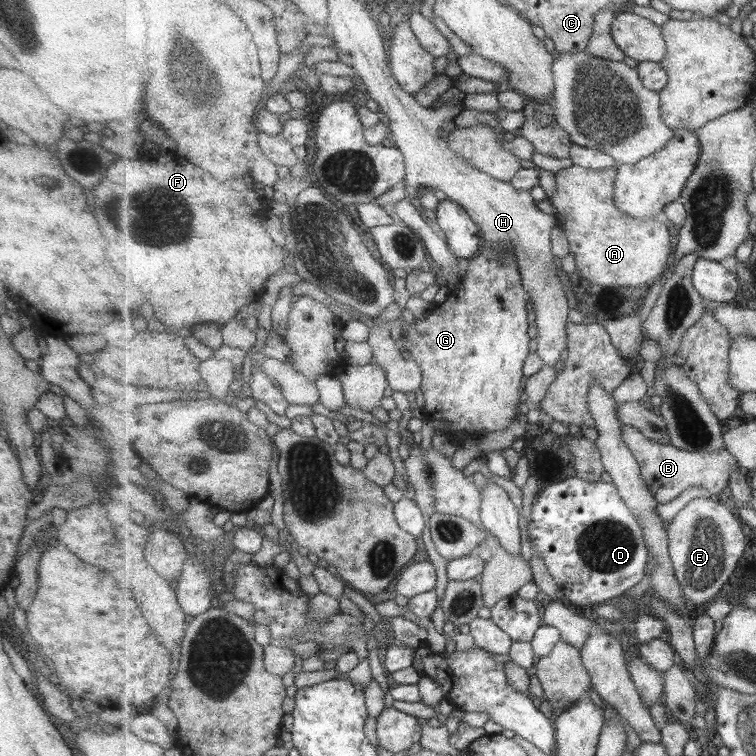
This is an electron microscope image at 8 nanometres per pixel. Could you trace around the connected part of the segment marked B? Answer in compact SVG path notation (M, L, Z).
M623 423L619 424L621 424L621 436L623 436L625 446L632 449L632 453L636 456L641 472L643 472L644 480L649 486L650 492L656 497L658 504L667 504L677 499L677 496L680 496L683 492L687 492L689 488L696 488L697 486L709 490L714 498L730 486L731 472L737 470L740 466L739 461L733 456L733 453L729 452L729 449L713 452L689 452L673 445L661 444L661 442L651 440L633 426L624 425Z

